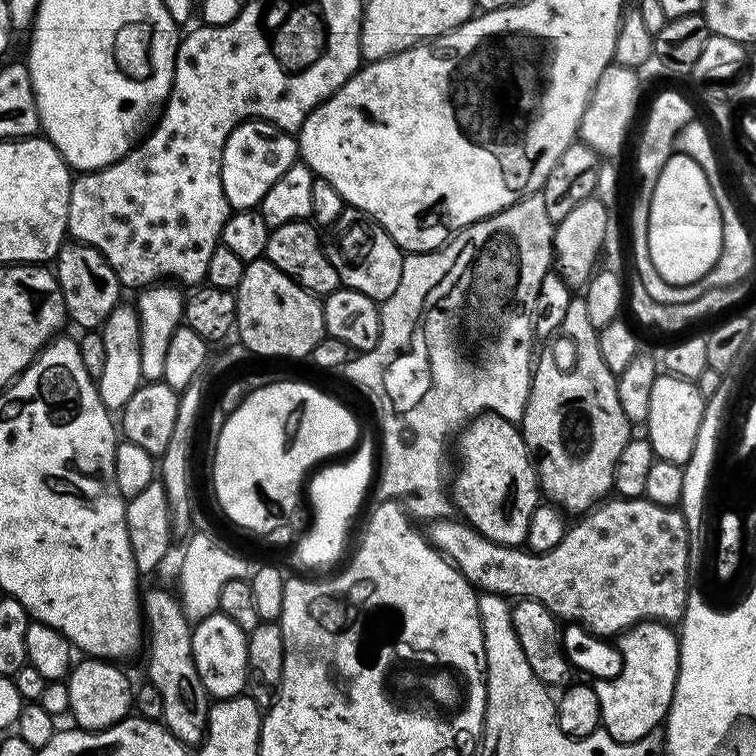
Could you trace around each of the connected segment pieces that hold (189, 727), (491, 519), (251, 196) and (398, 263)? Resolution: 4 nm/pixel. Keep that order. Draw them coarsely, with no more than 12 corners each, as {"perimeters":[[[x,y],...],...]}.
{"perimeters":[[[143,593],[148,680],[162,723],[204,743],[210,697],[179,599]],[[521,429],[459,433],[451,499],[488,540],[520,546],[541,503]],[[266,120],[226,138],[229,209],[255,209],[297,163],[298,140]],[[345,207],[324,252],[343,287],[377,302],[398,290],[405,253]]]}

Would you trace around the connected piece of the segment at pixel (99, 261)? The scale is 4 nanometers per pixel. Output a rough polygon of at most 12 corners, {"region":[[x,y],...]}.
{"region":[[65,242],[54,271],[67,319],[99,329],[121,282],[97,248]]}

